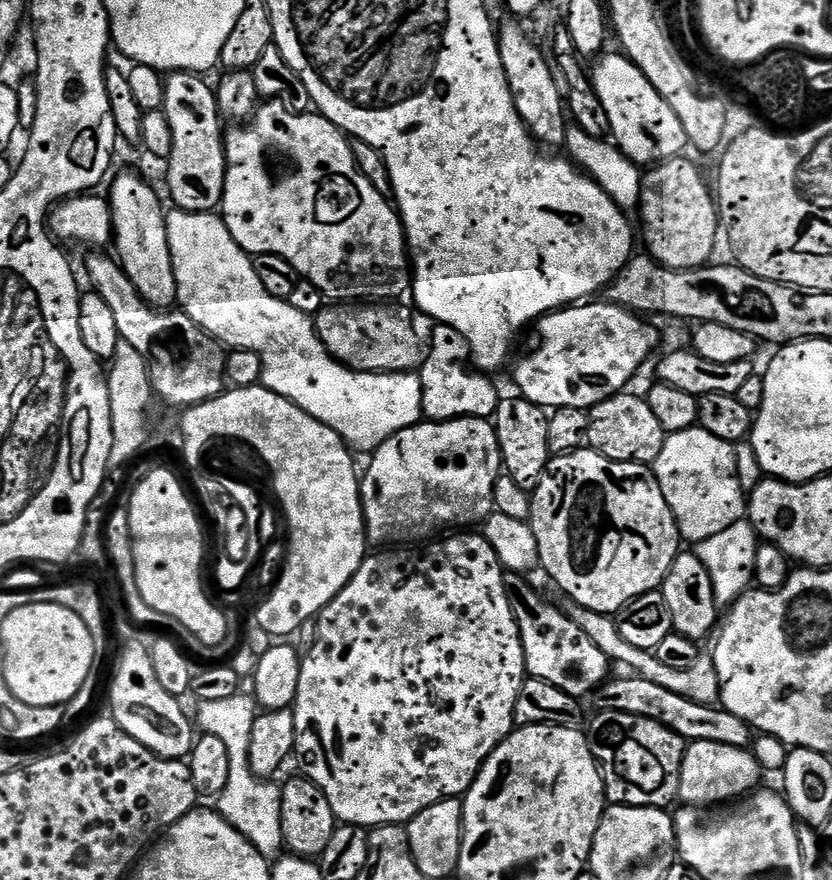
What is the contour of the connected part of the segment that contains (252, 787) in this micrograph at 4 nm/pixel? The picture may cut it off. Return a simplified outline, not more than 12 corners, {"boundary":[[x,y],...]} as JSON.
{"boundary":[[251,695],[203,701],[230,753],[220,817],[266,858],[284,848],[281,785],[250,770]]}

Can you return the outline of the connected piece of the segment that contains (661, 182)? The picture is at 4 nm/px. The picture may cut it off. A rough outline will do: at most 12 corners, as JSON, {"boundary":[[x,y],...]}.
{"boundary":[[692,160],[643,173],[647,255],[703,268],[722,221]]}

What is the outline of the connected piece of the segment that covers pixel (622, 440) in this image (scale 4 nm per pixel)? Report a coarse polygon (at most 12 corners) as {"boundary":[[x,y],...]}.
{"boundary":[[643,395],[595,404],[587,447],[652,466],[666,433]]}

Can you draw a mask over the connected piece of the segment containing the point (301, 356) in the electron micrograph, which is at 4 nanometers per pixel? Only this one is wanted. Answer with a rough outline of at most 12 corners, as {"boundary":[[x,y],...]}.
{"boundary":[[167,213],[178,304],[263,387],[371,454],[416,372],[355,372],[258,282],[223,215]]}

